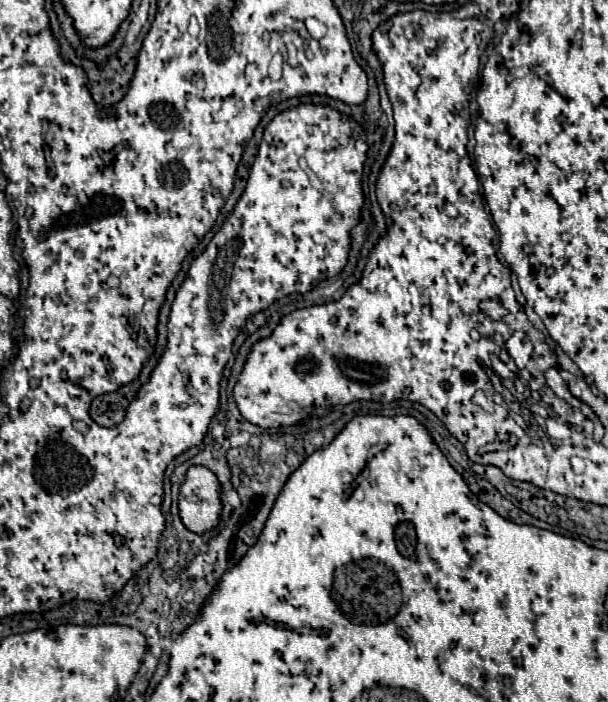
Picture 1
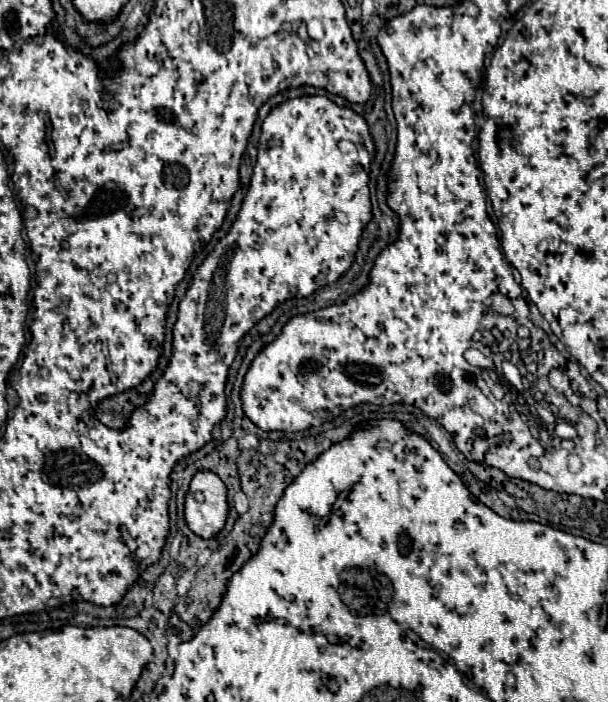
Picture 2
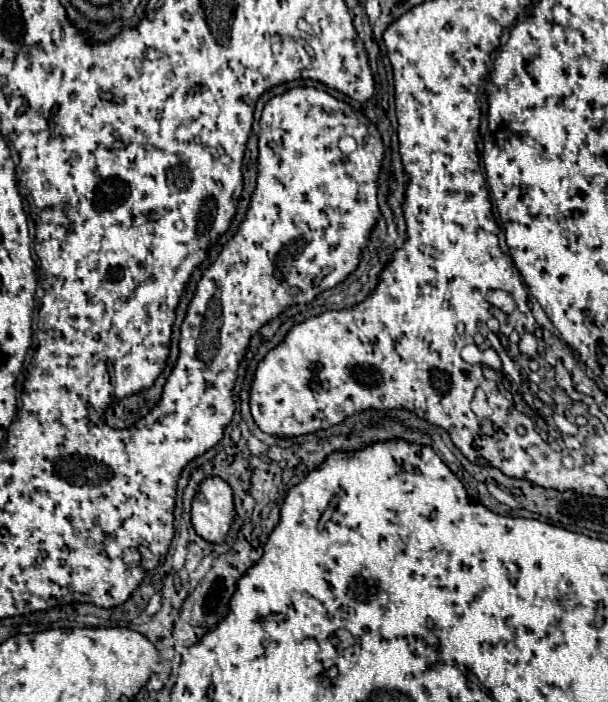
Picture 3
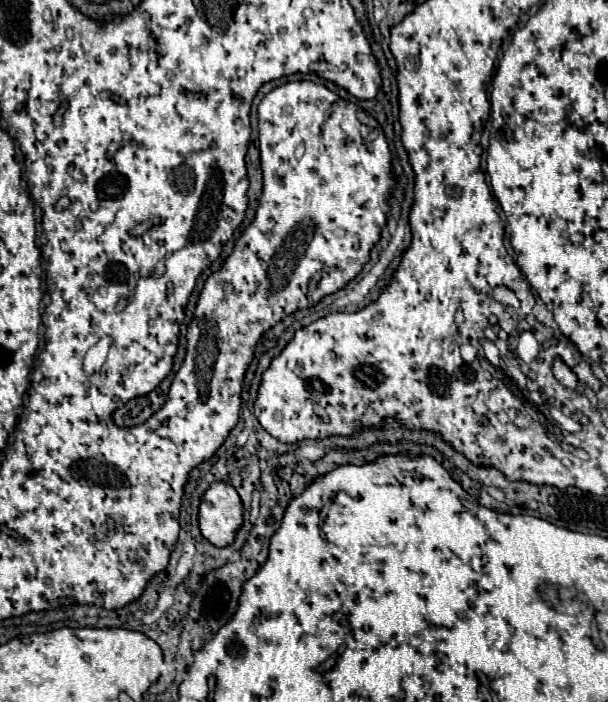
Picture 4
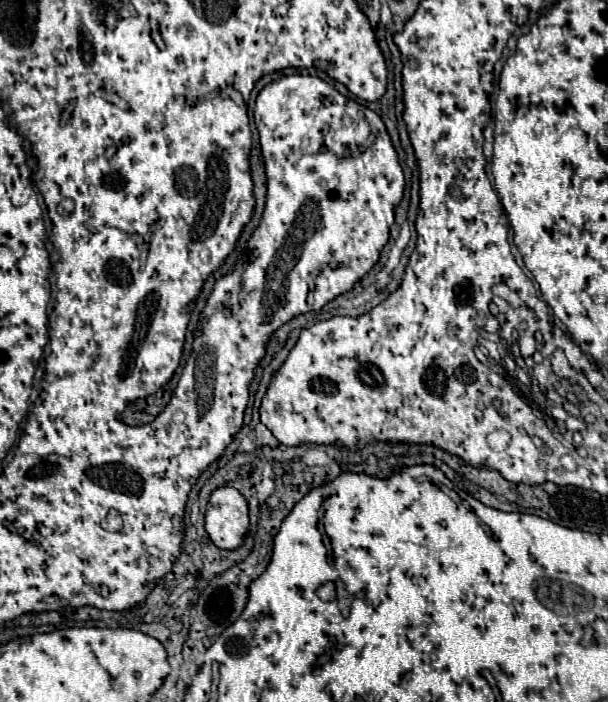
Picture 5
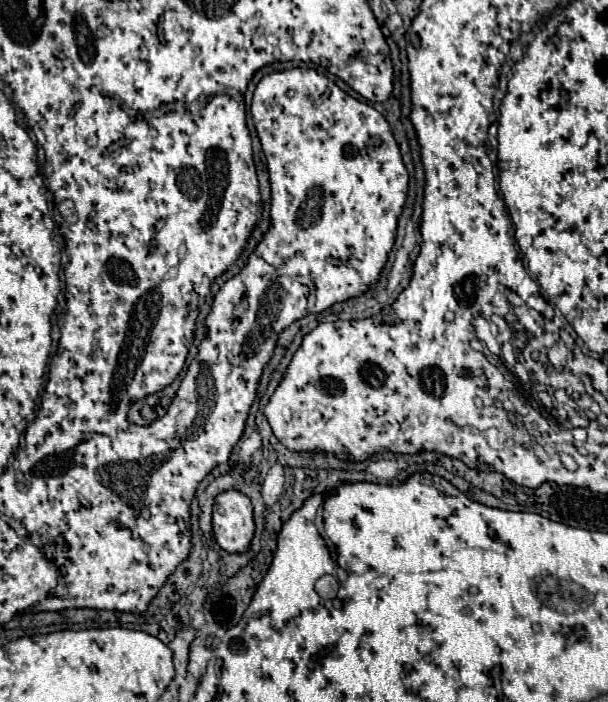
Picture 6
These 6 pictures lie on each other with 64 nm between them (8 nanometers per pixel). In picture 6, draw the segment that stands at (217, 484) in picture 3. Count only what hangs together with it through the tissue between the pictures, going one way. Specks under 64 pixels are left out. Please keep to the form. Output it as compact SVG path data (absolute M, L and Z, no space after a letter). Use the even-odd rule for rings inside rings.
M236 490L220 494L214 504L212 526L216 542L226 552L246 552L254 536L254 514L250 498Z

